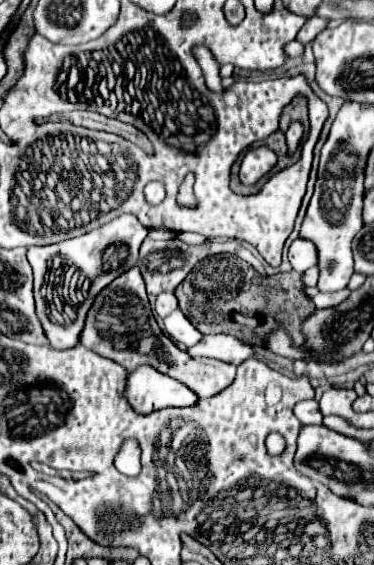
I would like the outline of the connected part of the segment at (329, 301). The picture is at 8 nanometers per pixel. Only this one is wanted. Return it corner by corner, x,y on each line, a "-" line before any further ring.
342,289
342,291
336,291
336,293
318,293
316,297
312,297
312,301
318,309
328,309
328,307
336,307
348,295
350,295
350,289

